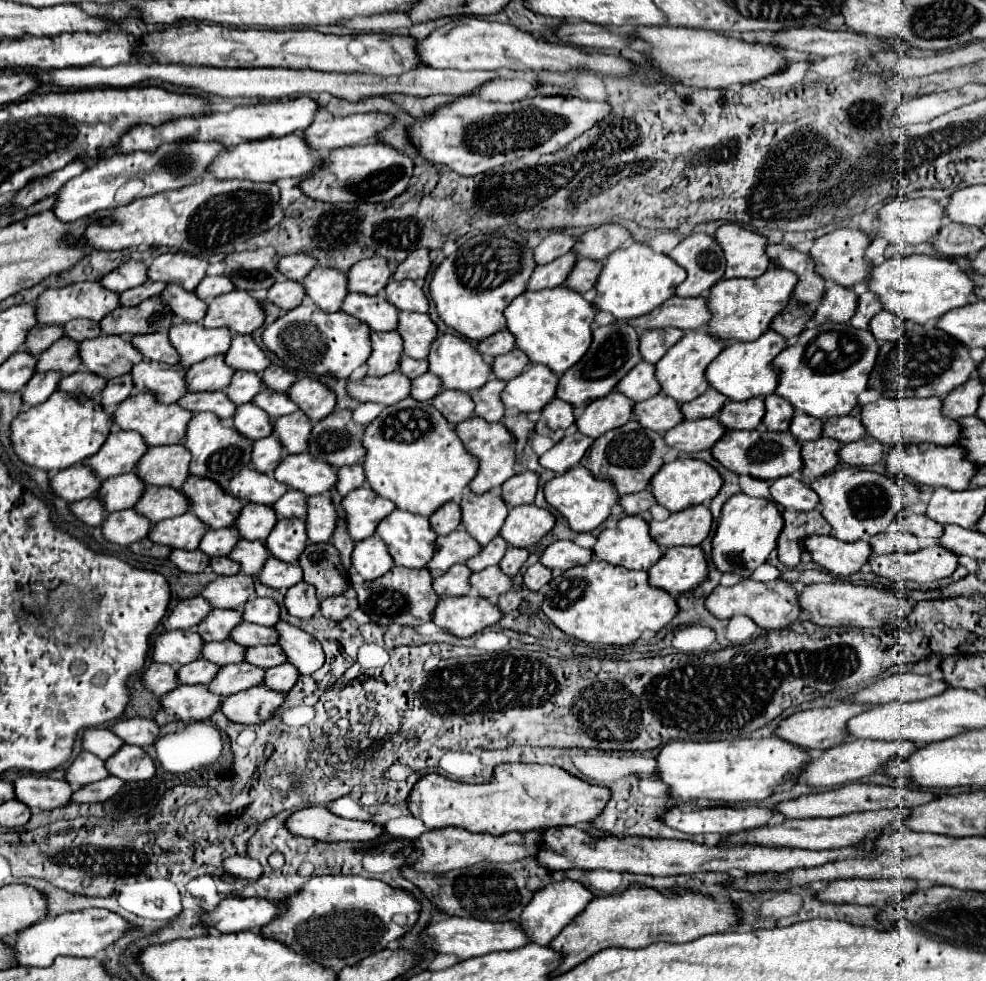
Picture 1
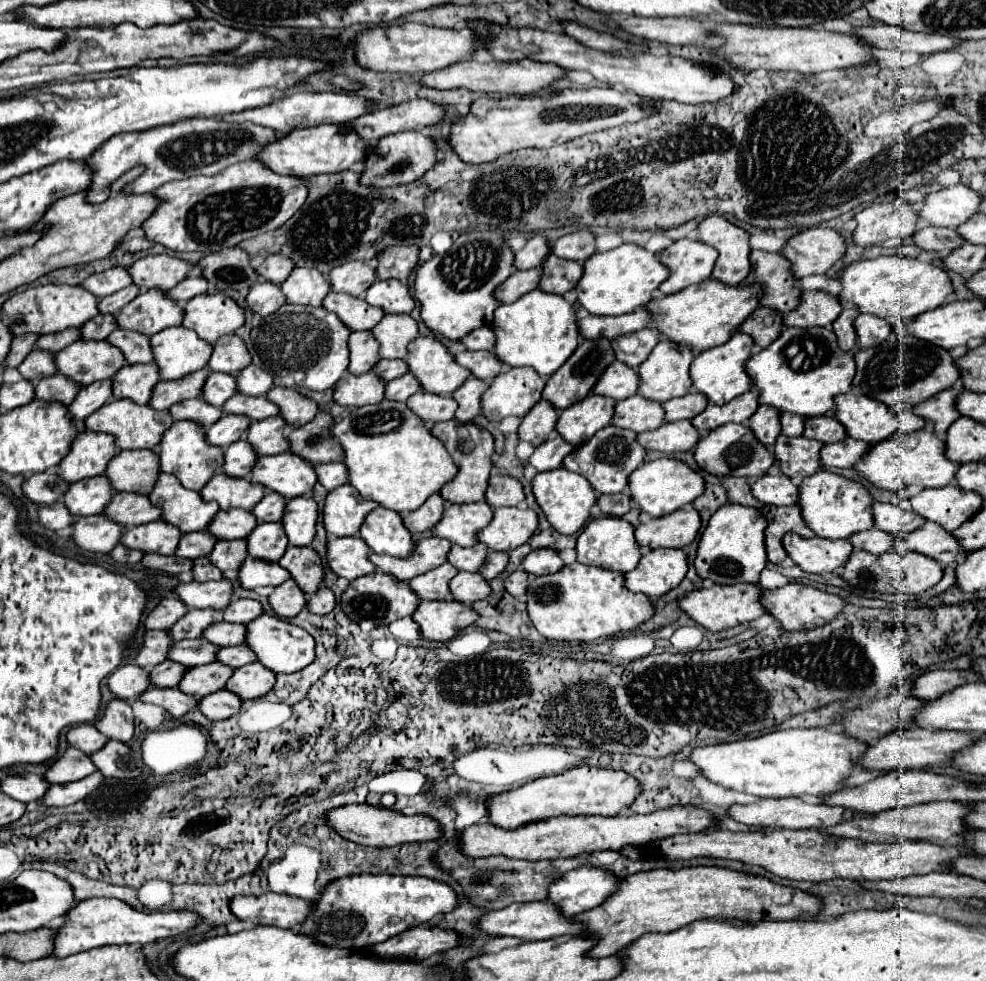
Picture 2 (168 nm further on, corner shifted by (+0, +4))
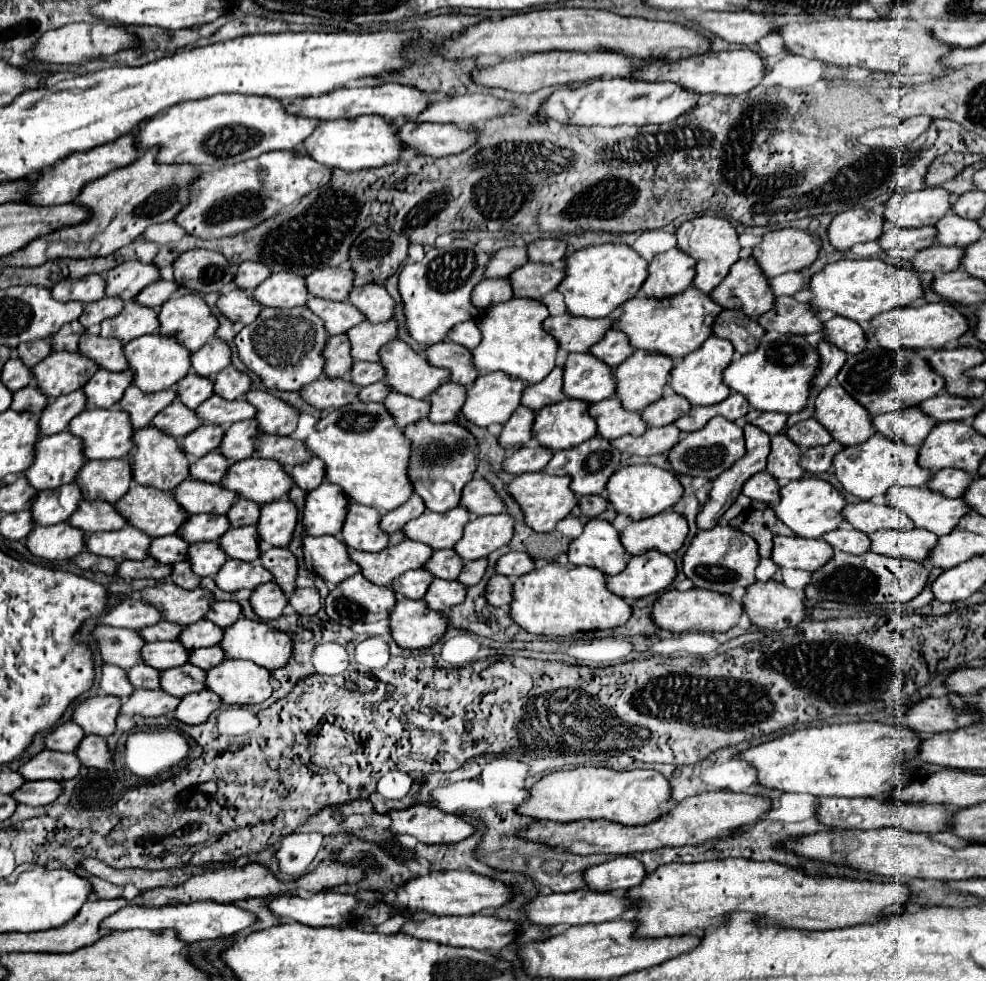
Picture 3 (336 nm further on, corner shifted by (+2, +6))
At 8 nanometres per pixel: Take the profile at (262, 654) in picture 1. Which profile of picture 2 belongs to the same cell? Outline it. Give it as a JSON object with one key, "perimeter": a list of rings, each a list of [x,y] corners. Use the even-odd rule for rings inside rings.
{"perimeter":[[[235,645],[235,647],[227,647],[227,649],[221,649],[217,653],[217,659],[225,665],[231,665],[233,669],[237,667],[243,667],[243,665],[249,665],[249,663],[255,663],[257,661],[257,655],[253,653],[253,649],[249,645]]]}

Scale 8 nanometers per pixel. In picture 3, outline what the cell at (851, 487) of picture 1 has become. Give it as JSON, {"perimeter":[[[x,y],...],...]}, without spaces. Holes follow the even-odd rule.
{"perimeter":[[[803,477],[803,479],[791,481],[789,485],[781,487],[779,495],[781,495],[779,503],[773,505],[775,515],[779,521],[783,521],[799,537],[819,539],[823,533],[837,529],[837,523],[843,521],[841,509],[845,507],[845,499],[827,481],[821,481],[815,477]]]}

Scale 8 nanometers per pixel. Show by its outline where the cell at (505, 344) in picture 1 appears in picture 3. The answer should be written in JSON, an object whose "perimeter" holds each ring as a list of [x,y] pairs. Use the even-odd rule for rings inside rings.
{"perimeter":[[[465,321],[465,323],[453,325],[447,333],[447,339],[451,339],[453,343],[463,345],[467,349],[473,349],[473,347],[477,347],[477,341],[481,339],[481,333],[477,331],[475,321]]]}

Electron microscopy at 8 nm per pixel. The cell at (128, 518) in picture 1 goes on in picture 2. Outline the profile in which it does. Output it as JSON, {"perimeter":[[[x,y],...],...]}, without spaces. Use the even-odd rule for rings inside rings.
{"perimeter":[[[99,513],[91,517],[79,517],[75,521],[73,539],[81,549],[97,551],[97,553],[109,553],[113,547],[119,545],[121,535],[125,531],[123,525],[113,521],[111,517]]]}

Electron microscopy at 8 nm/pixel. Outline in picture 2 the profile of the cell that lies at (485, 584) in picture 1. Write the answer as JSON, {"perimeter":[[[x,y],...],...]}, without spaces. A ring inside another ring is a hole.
{"perimeter":[[[459,571],[451,579],[451,593],[453,593],[453,599],[471,605],[475,601],[481,601],[483,597],[489,597],[491,595],[491,585],[481,573]]]}

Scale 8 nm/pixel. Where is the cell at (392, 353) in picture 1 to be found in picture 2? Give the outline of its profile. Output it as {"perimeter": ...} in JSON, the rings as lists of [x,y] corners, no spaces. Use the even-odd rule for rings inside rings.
{"perimeter":[[[353,331],[351,333],[351,363],[349,371],[355,375],[371,371],[379,361],[379,341],[375,339],[373,333],[369,331]]]}

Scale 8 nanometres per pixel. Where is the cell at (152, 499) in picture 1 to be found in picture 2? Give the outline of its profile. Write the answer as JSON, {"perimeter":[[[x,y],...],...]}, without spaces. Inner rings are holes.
{"perimeter":[[[121,491],[115,493],[111,505],[107,505],[105,509],[105,515],[129,527],[129,525],[143,525],[161,519],[161,509],[151,503],[149,495]]]}

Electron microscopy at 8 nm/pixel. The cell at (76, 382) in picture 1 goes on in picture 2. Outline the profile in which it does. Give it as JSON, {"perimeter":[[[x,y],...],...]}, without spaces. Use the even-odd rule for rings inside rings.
{"perimeter":[[[55,373],[37,383],[35,397],[45,399],[45,401],[61,401],[61,403],[69,405],[81,389],[83,389],[83,385],[77,385],[75,381],[69,381],[69,377],[61,377],[59,373]]]}

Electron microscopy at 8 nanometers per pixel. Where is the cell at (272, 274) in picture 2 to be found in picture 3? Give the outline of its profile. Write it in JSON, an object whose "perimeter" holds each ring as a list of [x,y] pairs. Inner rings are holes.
{"perimeter":[[[243,261],[237,267],[235,279],[233,283],[243,289],[243,291],[253,291],[253,287],[257,287],[263,279],[267,279],[271,275],[271,271],[263,265],[263,263],[253,263],[253,261]]]}

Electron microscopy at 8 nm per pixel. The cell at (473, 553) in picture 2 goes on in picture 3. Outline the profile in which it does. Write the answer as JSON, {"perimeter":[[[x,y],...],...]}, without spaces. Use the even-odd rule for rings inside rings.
{"perimeter":[[[453,549],[433,551],[429,561],[423,565],[423,569],[437,579],[457,579],[457,575],[461,573],[461,567],[463,563],[461,559],[457,559],[457,555],[453,555]]]}

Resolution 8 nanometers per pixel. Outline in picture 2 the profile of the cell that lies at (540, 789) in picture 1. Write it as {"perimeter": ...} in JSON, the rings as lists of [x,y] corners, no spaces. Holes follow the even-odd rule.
{"perimeter":[[[573,767],[559,775],[547,775],[533,781],[527,781],[525,785],[493,795],[489,799],[489,821],[495,827],[501,829],[517,829],[527,823],[543,821],[555,815],[603,815],[613,817],[621,809],[629,807],[635,795],[639,793],[637,781],[623,773],[613,769],[597,769],[597,767]]]}

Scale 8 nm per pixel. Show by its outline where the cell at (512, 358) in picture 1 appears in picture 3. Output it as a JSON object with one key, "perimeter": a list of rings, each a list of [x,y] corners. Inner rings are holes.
{"perimeter":[[[439,341],[435,345],[429,345],[425,349],[425,359],[433,363],[433,367],[449,369],[449,381],[459,383],[463,387],[469,387],[477,373],[473,373],[473,367],[469,367],[469,349],[451,343],[451,341]]]}

